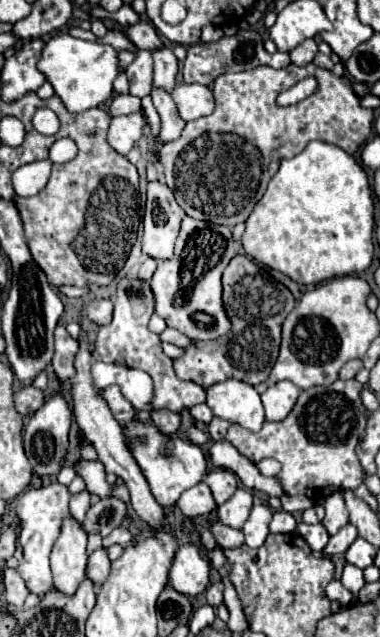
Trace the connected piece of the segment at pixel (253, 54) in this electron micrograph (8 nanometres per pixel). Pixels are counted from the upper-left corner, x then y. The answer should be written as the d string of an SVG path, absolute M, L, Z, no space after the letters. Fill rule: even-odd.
M243 29L231 37L221 37L215 43L195 43L187 49L187 57L185 57L185 67L183 67L183 77L185 83L199 83L199 85L209 85L213 83L221 73L229 73L229 71L245 71L251 67L261 67L261 65L269 65L275 69L283 69L291 63L289 53L281 53L277 51L275 55L267 53L263 47L263 37L253 31L253 29Z

